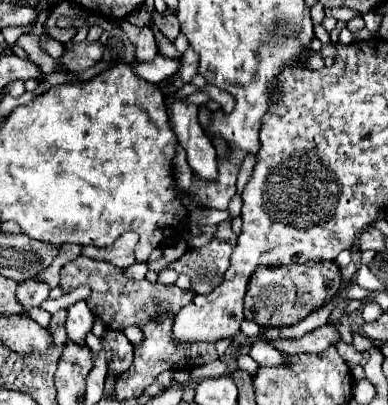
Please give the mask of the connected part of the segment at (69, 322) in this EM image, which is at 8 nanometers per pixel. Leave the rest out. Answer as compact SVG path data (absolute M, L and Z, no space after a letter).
M78 300L68 308L68 318L66 318L66 332L68 338L74 342L84 342L86 334L92 330L94 314L86 306L84 300Z

